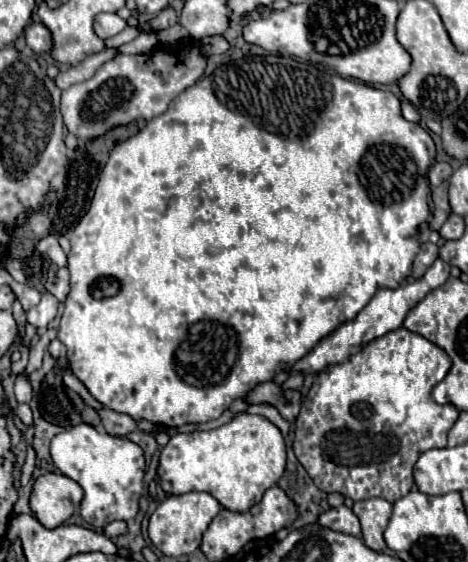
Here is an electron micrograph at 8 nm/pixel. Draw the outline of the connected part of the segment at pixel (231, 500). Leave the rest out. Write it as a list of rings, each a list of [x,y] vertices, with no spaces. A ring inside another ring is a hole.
[[[238,413],[230,423],[212,431],[174,433],[168,445],[162,449],[158,477],[164,493],[182,495],[190,491],[210,493],[228,511],[248,511],[254,503],[260,503],[266,489],[274,487],[286,469],[286,445],[280,429],[262,415]]]

